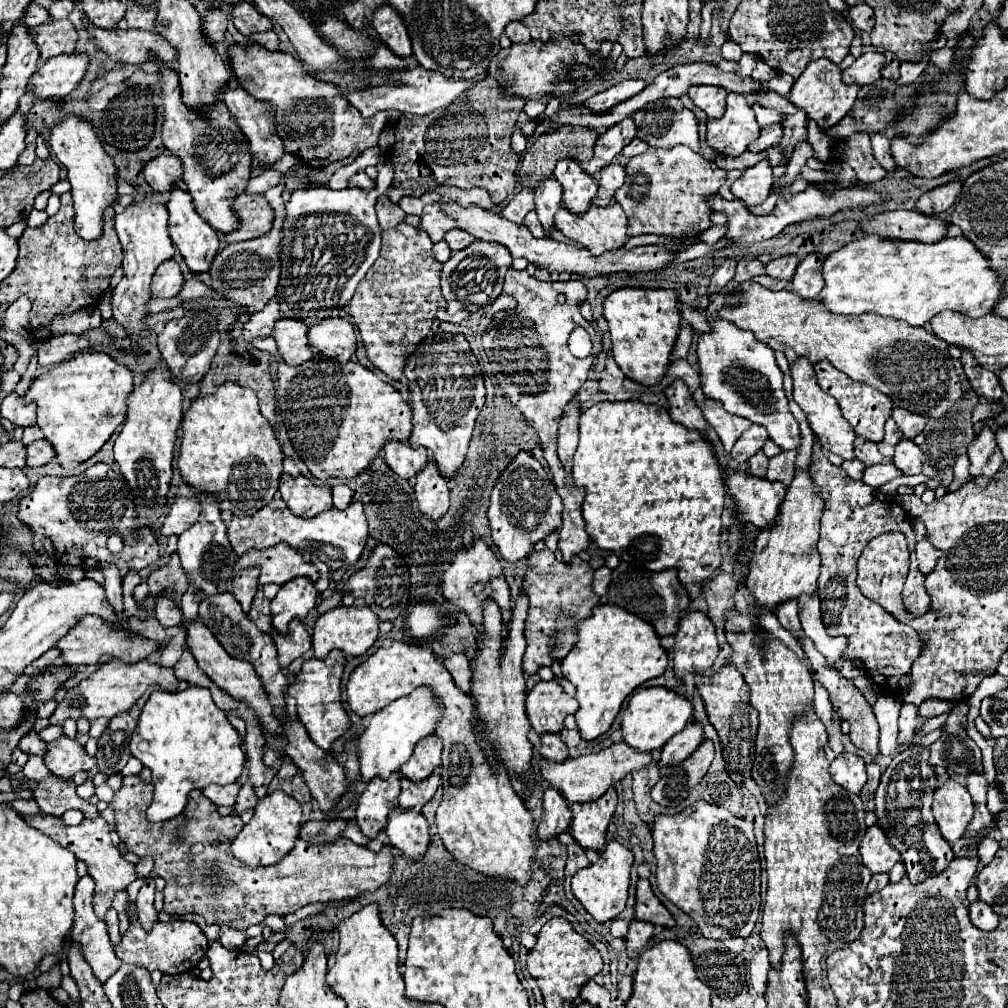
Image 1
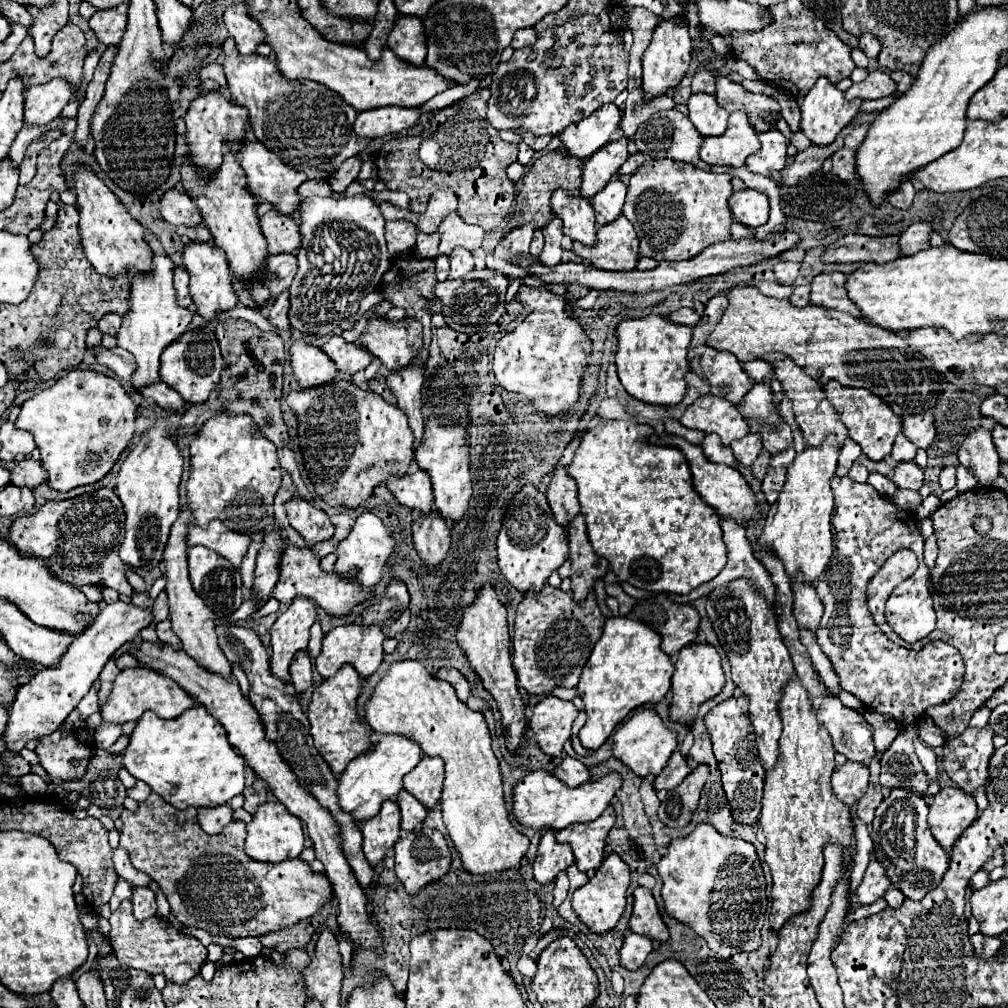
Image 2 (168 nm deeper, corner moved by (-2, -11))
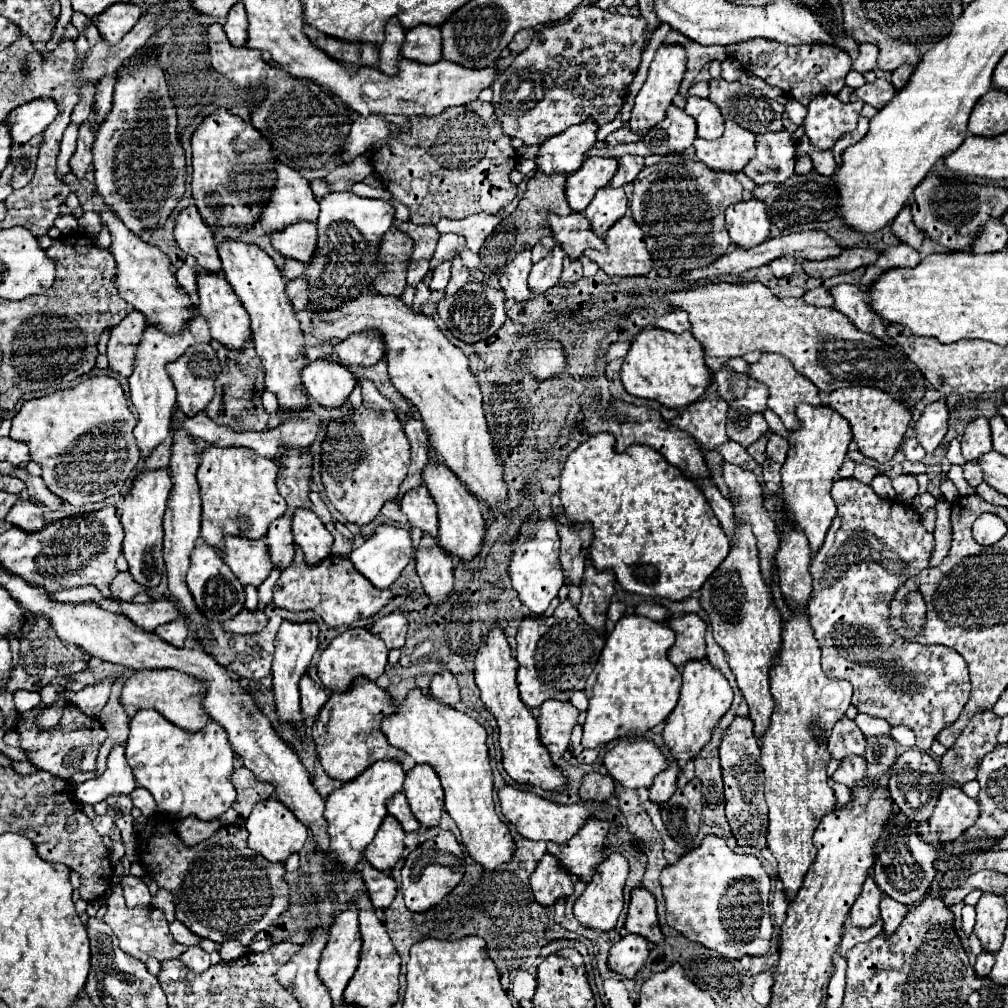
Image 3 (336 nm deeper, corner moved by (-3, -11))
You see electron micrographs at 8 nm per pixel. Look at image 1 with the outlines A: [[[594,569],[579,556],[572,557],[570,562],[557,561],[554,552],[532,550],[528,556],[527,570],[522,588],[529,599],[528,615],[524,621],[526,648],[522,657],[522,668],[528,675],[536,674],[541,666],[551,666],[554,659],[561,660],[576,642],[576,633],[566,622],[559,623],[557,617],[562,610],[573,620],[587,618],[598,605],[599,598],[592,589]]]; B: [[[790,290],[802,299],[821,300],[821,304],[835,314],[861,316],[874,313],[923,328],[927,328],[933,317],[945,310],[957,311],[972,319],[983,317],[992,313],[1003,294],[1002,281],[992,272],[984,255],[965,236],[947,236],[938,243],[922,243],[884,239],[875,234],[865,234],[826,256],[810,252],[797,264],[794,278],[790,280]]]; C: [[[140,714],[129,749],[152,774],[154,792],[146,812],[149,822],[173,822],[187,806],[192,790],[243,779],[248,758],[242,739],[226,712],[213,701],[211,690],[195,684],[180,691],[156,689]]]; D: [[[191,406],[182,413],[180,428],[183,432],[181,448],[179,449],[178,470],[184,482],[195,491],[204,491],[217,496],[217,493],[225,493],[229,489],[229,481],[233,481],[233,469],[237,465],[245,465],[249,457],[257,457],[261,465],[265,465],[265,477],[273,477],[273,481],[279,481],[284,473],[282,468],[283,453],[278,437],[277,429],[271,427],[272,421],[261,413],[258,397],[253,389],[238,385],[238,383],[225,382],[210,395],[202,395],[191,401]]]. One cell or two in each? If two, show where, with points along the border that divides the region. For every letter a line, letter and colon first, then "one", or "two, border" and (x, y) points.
A: one
B: two, border (824, 256), (821, 261), (823, 285), (817, 295), (818, 299)
C: one
D: one

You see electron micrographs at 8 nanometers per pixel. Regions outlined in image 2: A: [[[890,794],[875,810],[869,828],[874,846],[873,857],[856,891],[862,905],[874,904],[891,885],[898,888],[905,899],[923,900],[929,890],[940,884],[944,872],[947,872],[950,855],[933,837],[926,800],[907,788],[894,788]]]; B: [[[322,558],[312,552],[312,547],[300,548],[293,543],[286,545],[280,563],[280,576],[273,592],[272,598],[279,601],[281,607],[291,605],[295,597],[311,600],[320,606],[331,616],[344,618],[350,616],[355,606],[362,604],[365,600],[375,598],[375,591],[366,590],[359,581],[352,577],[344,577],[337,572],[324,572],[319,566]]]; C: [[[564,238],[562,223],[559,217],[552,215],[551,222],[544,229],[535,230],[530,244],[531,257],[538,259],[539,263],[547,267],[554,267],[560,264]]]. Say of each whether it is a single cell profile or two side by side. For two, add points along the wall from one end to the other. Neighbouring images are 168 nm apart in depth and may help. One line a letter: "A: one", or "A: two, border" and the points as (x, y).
A: two, border (873, 855), (882, 865), (886, 878), (891, 884)
B: one
C: two, border (542, 229), (543, 247), (538, 258)

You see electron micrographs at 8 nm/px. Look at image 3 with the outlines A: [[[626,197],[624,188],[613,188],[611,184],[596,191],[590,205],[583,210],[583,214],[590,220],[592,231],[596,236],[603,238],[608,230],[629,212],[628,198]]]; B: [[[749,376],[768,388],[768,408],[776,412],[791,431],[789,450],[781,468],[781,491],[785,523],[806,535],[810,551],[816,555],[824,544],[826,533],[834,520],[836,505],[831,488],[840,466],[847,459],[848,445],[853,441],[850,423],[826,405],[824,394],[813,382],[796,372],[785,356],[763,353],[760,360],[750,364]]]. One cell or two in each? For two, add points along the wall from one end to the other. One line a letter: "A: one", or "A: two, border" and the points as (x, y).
A: one
B: two, border (825, 404), (800, 402), (795, 407), (800, 426), (791, 431)

